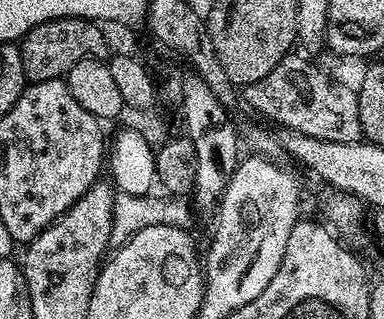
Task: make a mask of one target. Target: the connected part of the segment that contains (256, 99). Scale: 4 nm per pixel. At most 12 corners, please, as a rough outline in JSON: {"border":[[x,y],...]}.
{"border":[[302,56],[245,85],[278,128],[362,140],[357,91]]}

